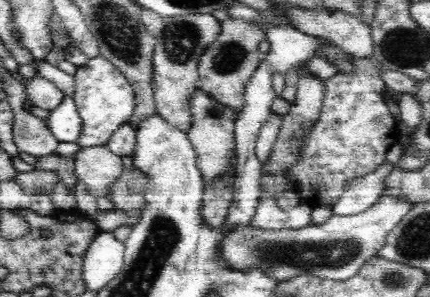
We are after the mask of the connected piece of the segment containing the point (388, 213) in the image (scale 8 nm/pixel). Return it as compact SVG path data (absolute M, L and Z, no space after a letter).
M386 192L375 205L354 215L336 215L322 227L305 226L304 229L252 230L252 221L244 227L228 231L222 239L223 260L234 271L259 268L276 281L288 281L297 275L310 273L322 279L344 280L354 278L358 270L384 247L385 239L412 209L411 201L395 193Z

